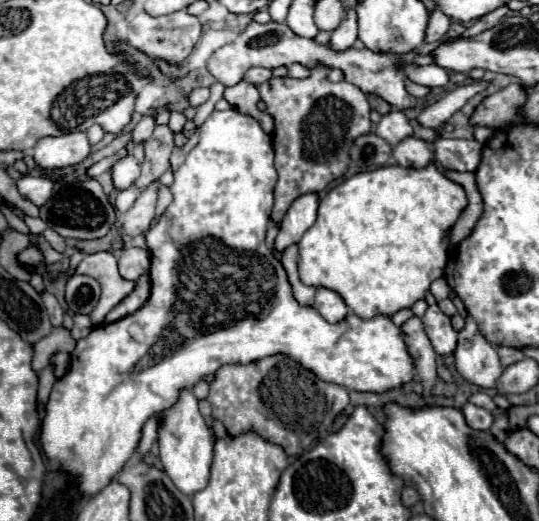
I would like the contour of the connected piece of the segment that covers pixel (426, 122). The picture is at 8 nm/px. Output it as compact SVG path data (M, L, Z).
M472 81L468 85L460 85L456 87L454 91L446 93L442 99L438 99L436 103L428 105L420 117L418 117L418 123L424 125L424 127L438 128L443 126L451 117L462 109L462 105L474 97L476 93L484 91L486 87L490 85L490 81Z

